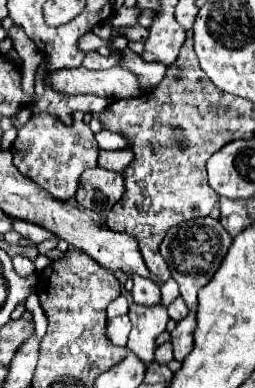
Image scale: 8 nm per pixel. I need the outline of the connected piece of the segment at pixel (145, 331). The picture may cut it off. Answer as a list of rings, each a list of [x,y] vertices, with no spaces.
[[[131,304],[127,316],[131,318],[131,324],[133,324],[133,330],[127,340],[127,348],[133,350],[133,354],[139,360],[143,360],[147,368],[149,364],[153,364],[153,356],[157,348],[155,340],[167,326],[167,320],[169,320],[167,310],[161,304],[151,306],[151,308]]]

